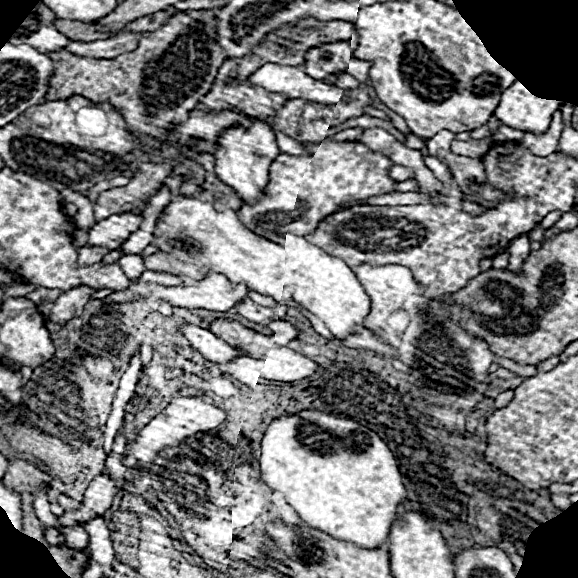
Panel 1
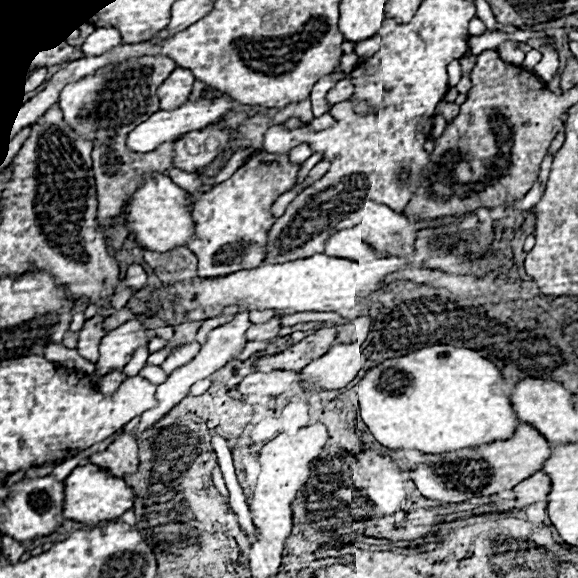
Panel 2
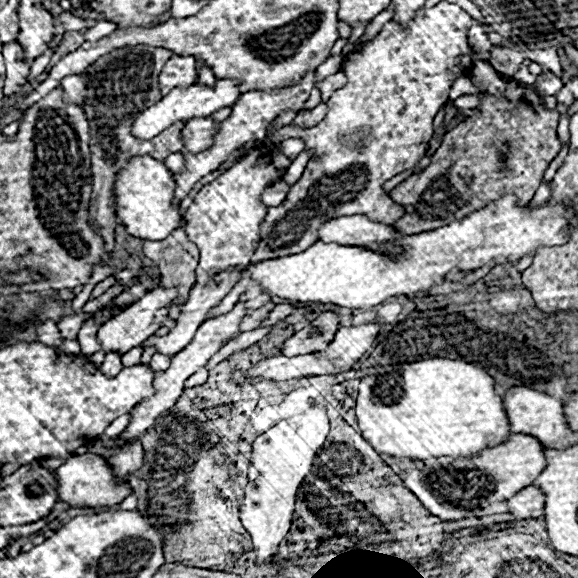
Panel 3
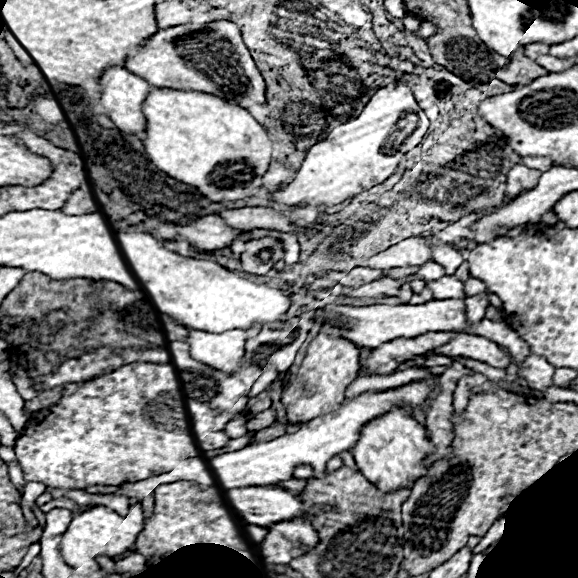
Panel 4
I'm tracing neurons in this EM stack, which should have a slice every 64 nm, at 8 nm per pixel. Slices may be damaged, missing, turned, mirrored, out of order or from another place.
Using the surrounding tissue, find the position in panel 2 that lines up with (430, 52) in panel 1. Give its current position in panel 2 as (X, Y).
(256, 35)

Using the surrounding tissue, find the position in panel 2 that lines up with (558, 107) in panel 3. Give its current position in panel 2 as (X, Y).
(558, 95)

